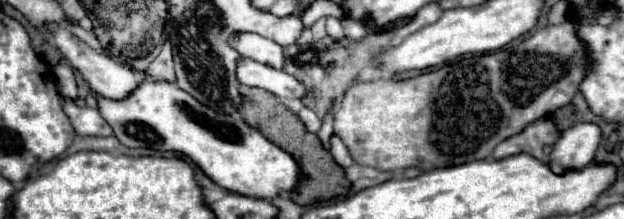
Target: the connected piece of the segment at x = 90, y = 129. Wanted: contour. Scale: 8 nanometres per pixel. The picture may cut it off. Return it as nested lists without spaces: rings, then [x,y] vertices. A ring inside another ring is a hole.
[[[66,97],[62,99],[62,107],[64,107],[64,113],[68,115],[68,119],[78,135],[110,137],[114,133],[98,109],[78,107],[78,105],[74,105],[72,99],[66,99]]]

